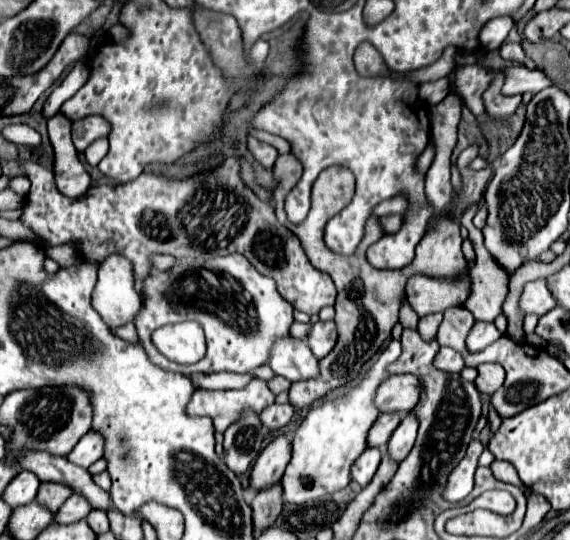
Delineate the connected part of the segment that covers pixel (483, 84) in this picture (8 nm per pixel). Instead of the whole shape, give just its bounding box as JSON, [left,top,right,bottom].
[453,64,491,114]

